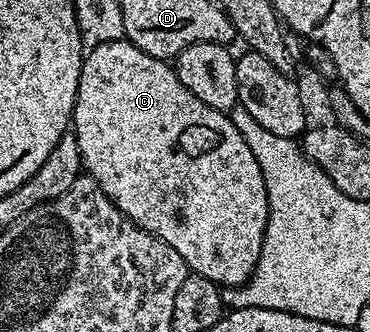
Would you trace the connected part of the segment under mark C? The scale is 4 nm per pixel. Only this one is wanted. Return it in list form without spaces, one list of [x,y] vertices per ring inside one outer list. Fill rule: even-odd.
[[[127,39],[110,41],[89,50],[84,56],[84,64],[80,70],[76,104],[72,110],[71,130],[74,132],[80,150],[80,161],[83,170],[100,183],[100,188],[114,201],[114,205],[130,221],[134,221],[142,229],[146,229],[154,237],[166,241],[174,253],[178,253],[186,261],[189,272],[206,277],[211,283],[221,288],[241,287],[248,281],[258,265],[258,257],[262,249],[262,241],[268,224],[268,190],[262,177],[262,169],[258,161],[254,161],[254,153],[250,153],[250,145],[242,141],[242,133],[232,124],[231,118],[218,109],[210,109],[206,101],[198,101],[182,81],[178,81],[175,66],[163,59],[150,57],[150,53],[142,53]]]

